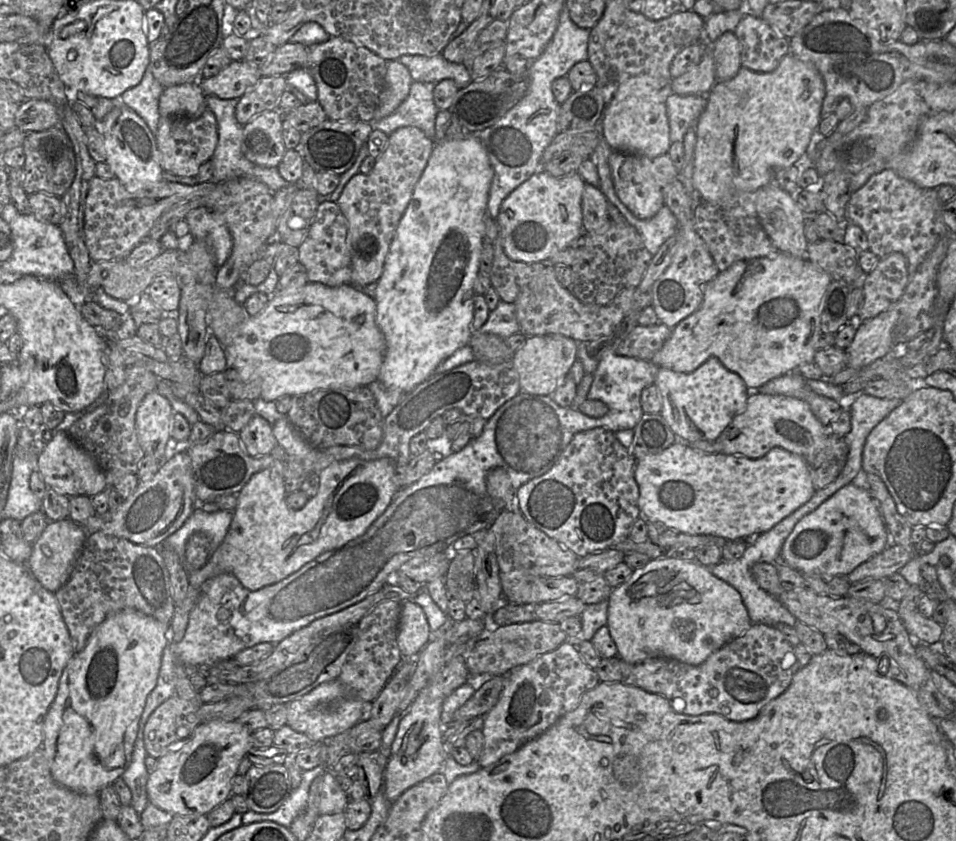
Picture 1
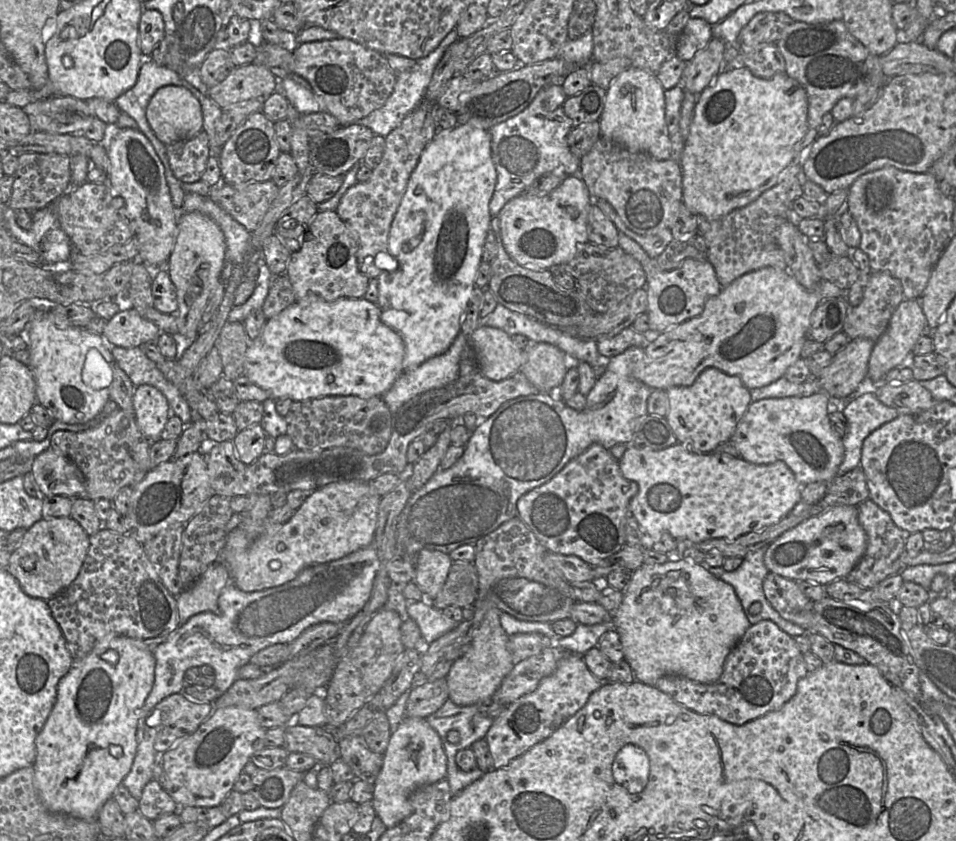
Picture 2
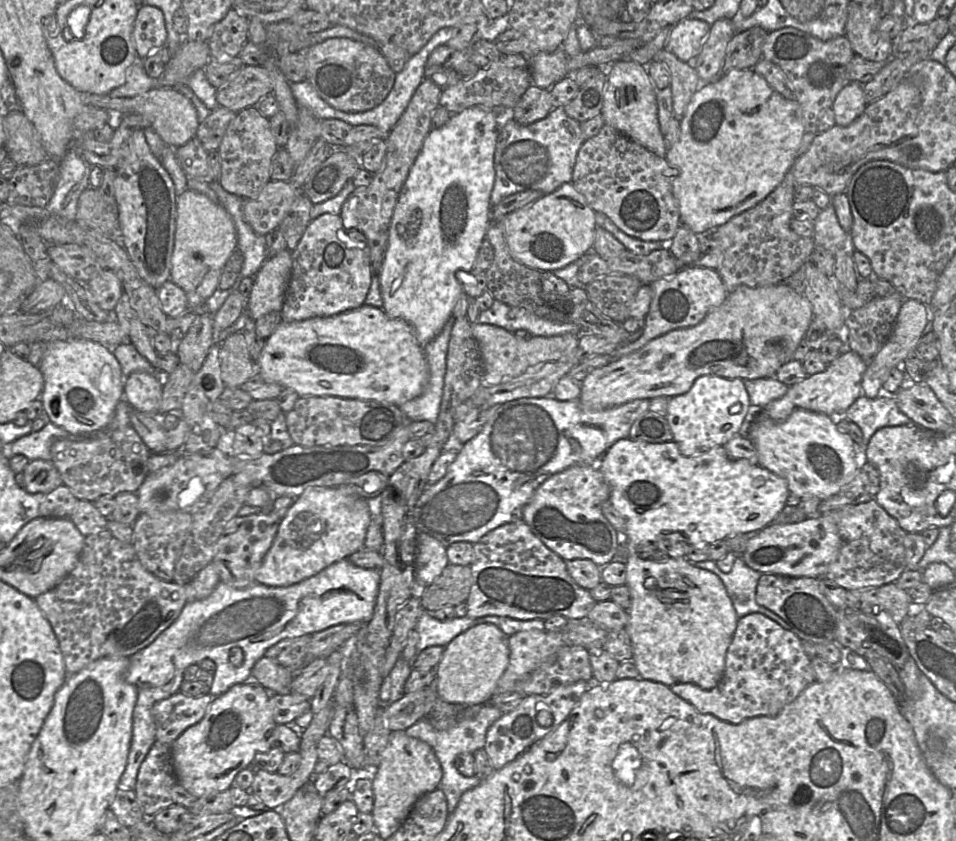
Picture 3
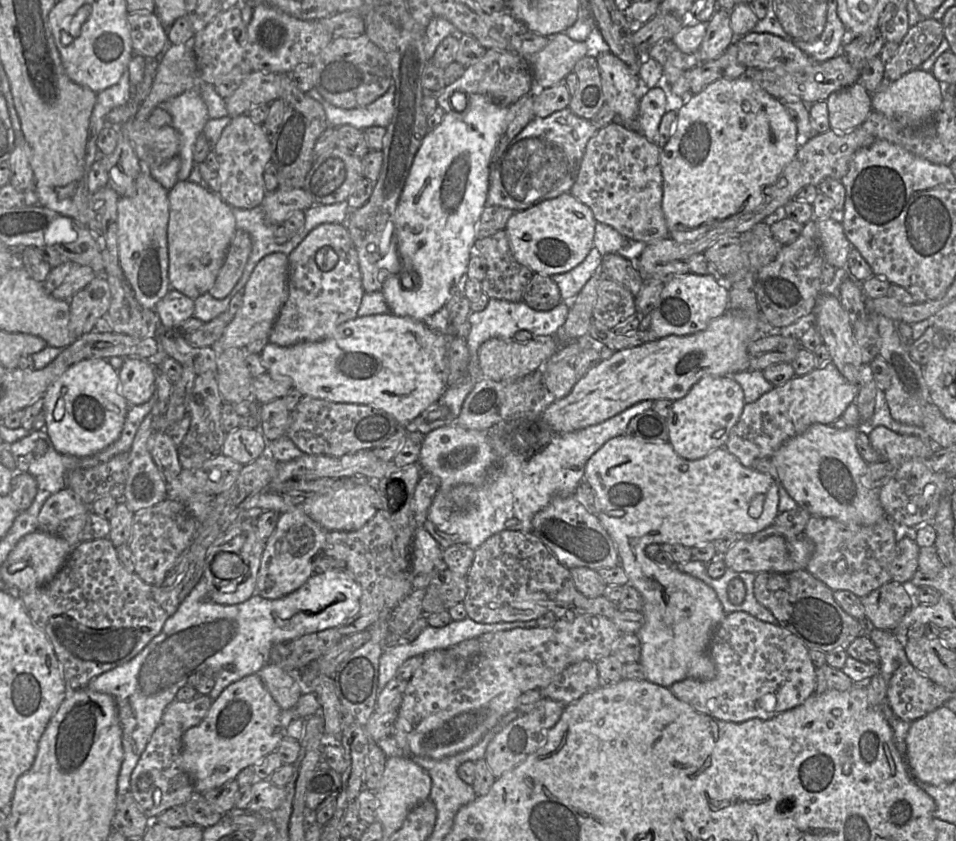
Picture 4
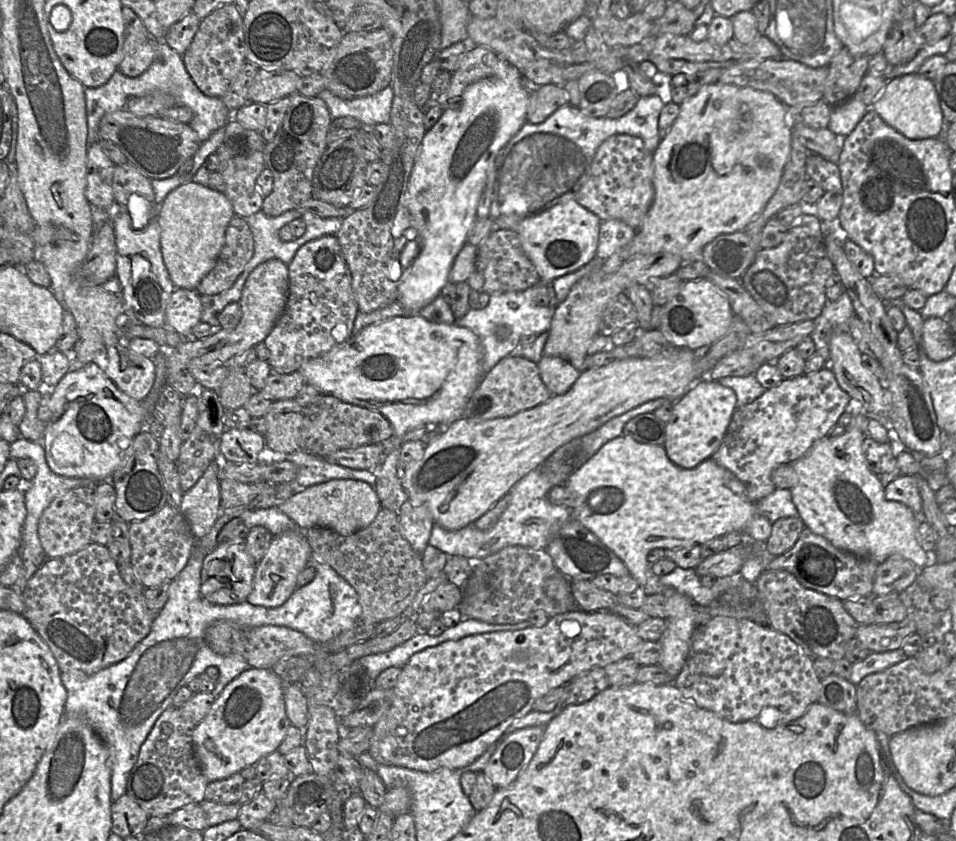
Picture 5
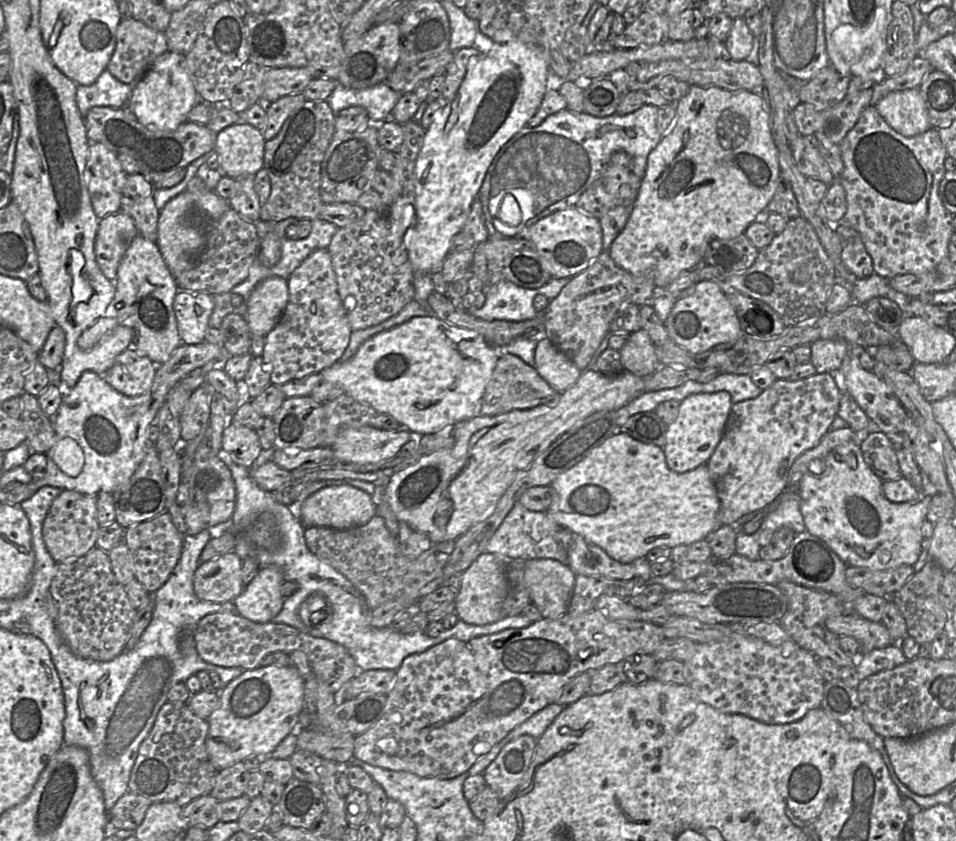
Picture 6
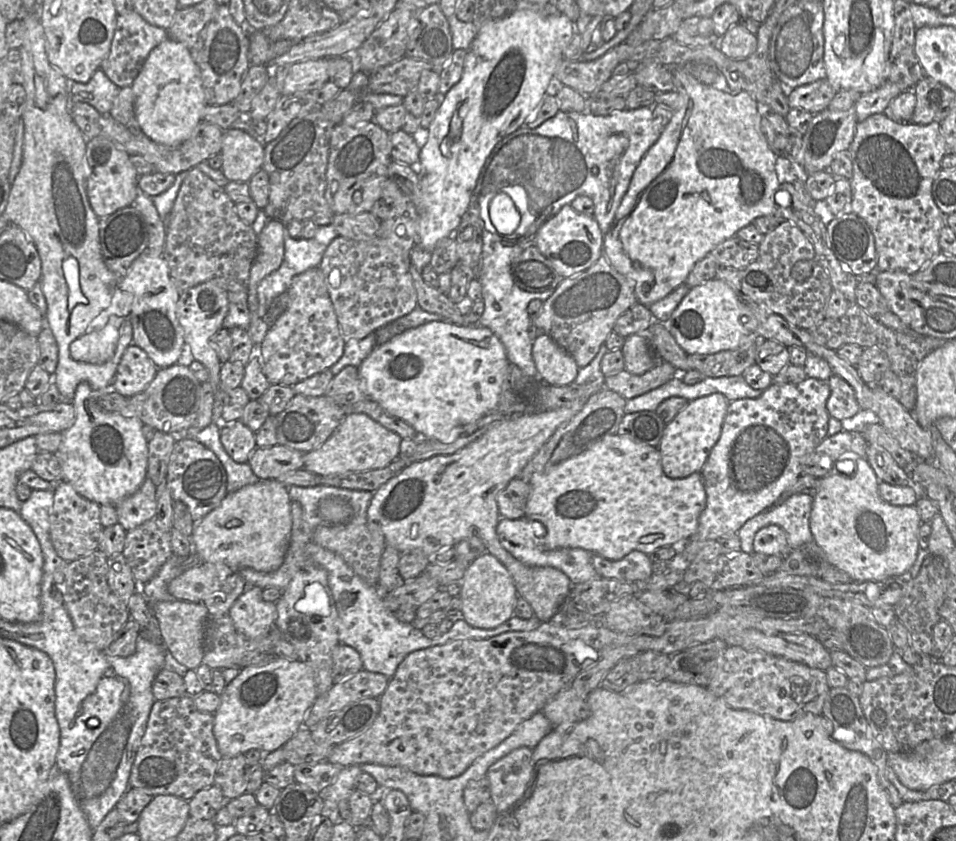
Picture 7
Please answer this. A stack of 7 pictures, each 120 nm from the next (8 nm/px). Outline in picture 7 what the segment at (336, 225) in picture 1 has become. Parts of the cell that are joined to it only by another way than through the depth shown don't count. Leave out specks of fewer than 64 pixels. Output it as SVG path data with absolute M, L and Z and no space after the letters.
M313 267L293 277L287 290L288 307L271 325L258 348L264 365L264 374L270 384L292 387L296 383L331 368L344 353L346 342L341 336L337 316L325 283L324 275L318 267Z

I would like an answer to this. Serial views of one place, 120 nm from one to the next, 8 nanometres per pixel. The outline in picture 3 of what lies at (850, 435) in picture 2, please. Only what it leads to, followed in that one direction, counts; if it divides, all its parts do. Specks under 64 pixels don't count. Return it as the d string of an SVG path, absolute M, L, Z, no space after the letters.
M882 392L876 398L864 395L845 412L846 418L857 424L863 434L863 444L856 444L856 454L859 461L866 462L866 448L873 434L886 426L901 426L914 423L897 406L893 398L885 397Z

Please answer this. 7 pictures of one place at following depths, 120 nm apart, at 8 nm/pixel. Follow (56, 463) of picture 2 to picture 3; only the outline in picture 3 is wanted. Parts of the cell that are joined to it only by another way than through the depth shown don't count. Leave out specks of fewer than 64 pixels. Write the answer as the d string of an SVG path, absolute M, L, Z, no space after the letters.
M52 460L29 461L23 474L24 490L31 494L48 494L63 485L60 473Z

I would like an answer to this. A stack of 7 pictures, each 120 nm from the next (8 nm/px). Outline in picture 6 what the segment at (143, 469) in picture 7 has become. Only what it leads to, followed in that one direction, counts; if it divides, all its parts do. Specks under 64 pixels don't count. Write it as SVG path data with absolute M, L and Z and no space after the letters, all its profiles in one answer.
M209 342L200 344L181 343L170 358L161 365L156 365L156 375L150 389L137 397L128 397L113 389L104 379L92 371L82 373L77 384L69 390L64 390L60 408L52 418L55 430L53 443L46 453L47 471L42 479L33 479L24 484L22 490L7 494L7 503L20 505L33 496L44 485L76 491L87 495L98 495L101 492L113 493L124 486L132 477L143 460L148 448L147 429L154 423L159 409L165 404L166 397L173 387L180 383L190 372L197 368L222 368L222 361L228 357L223 345Z

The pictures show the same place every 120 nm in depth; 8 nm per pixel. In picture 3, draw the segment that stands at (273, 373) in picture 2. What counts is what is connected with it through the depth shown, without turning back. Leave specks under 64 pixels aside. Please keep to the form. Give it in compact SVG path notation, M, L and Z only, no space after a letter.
M365 304L329 317L281 321L265 340L257 365L258 373L266 382L292 389L300 397L339 397L400 406L420 396L428 382L424 350L411 326L401 319L388 316L382 308Z

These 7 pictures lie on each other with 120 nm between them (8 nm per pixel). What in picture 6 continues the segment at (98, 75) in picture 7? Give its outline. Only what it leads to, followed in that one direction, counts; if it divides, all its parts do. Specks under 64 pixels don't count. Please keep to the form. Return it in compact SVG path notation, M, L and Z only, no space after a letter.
M104 70L93 84L77 85L76 102L81 116L84 118L96 106L121 109L138 82L120 82L108 70Z

